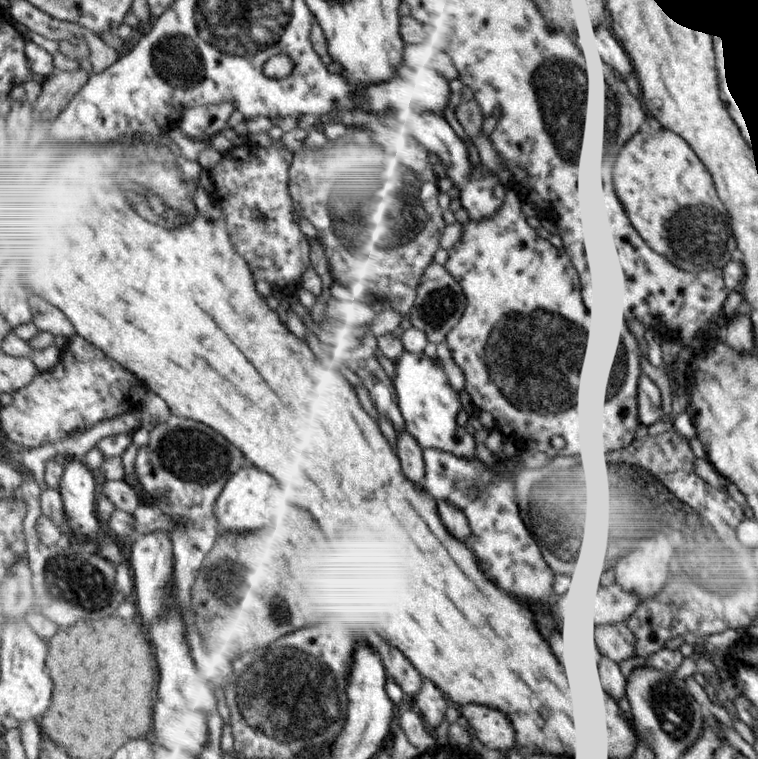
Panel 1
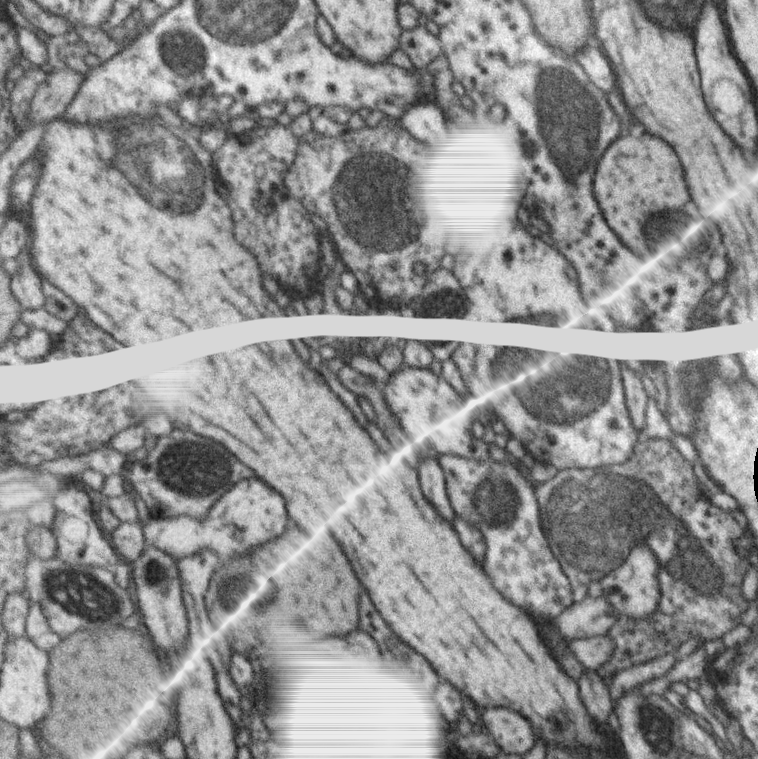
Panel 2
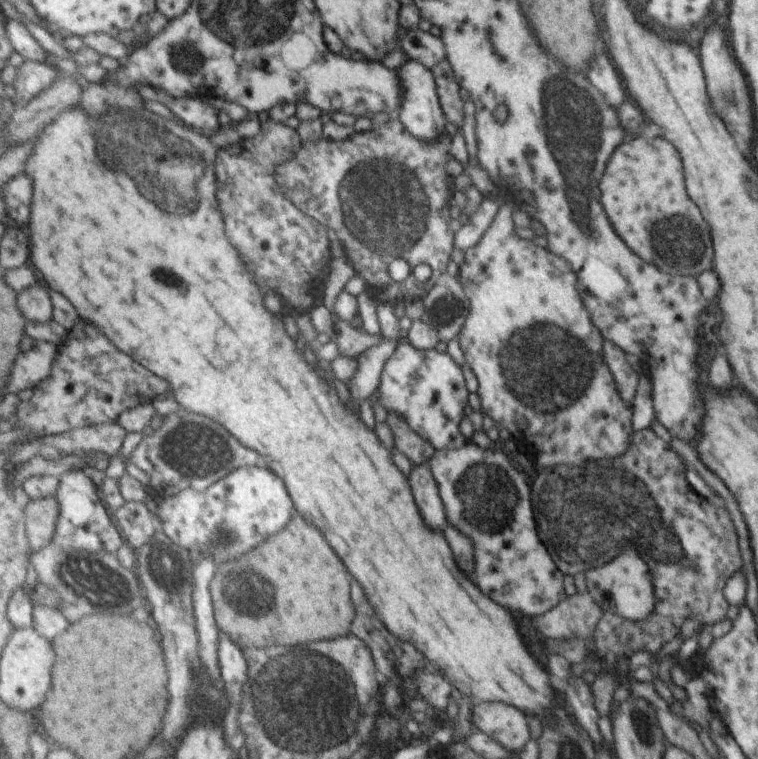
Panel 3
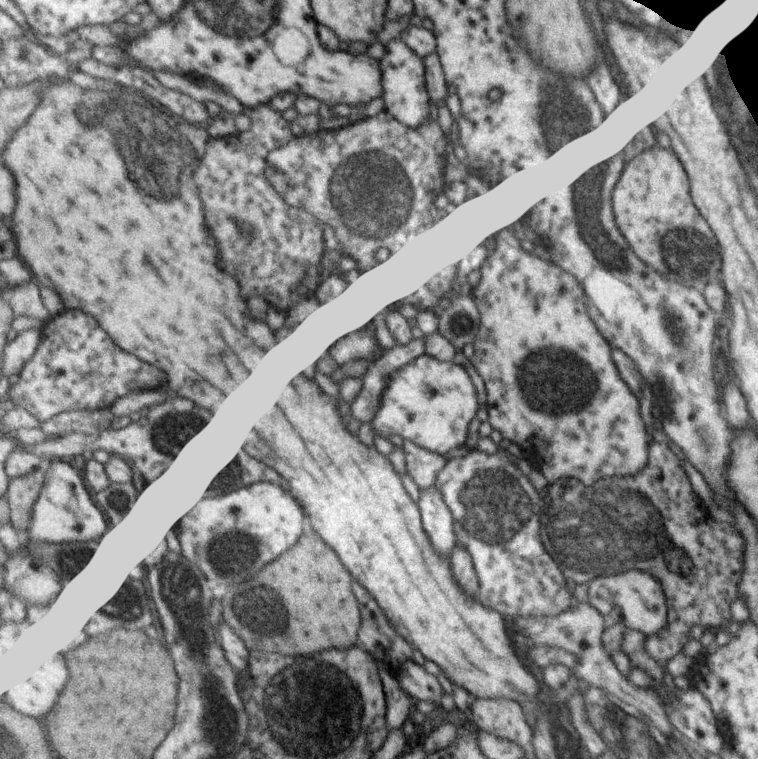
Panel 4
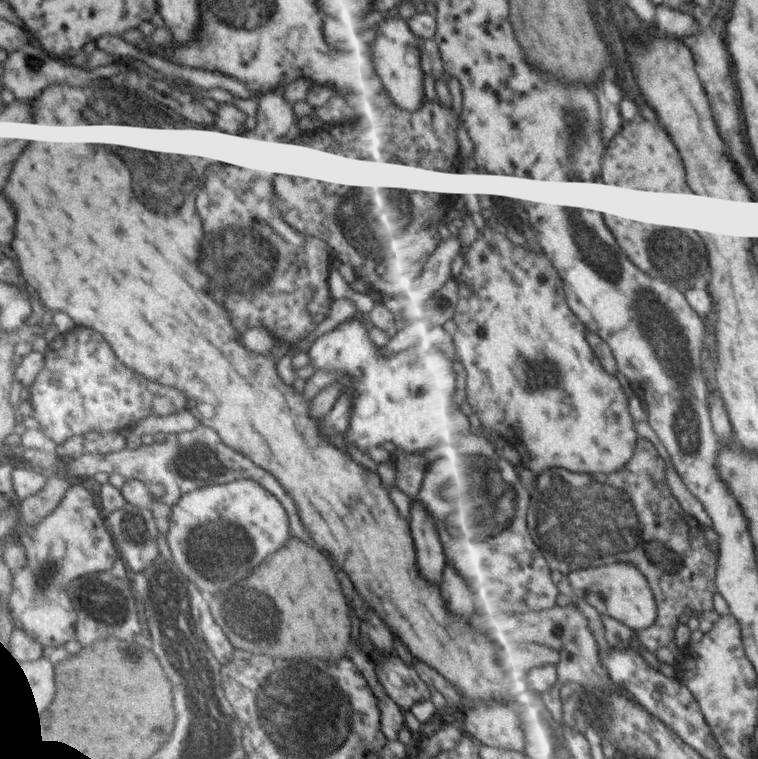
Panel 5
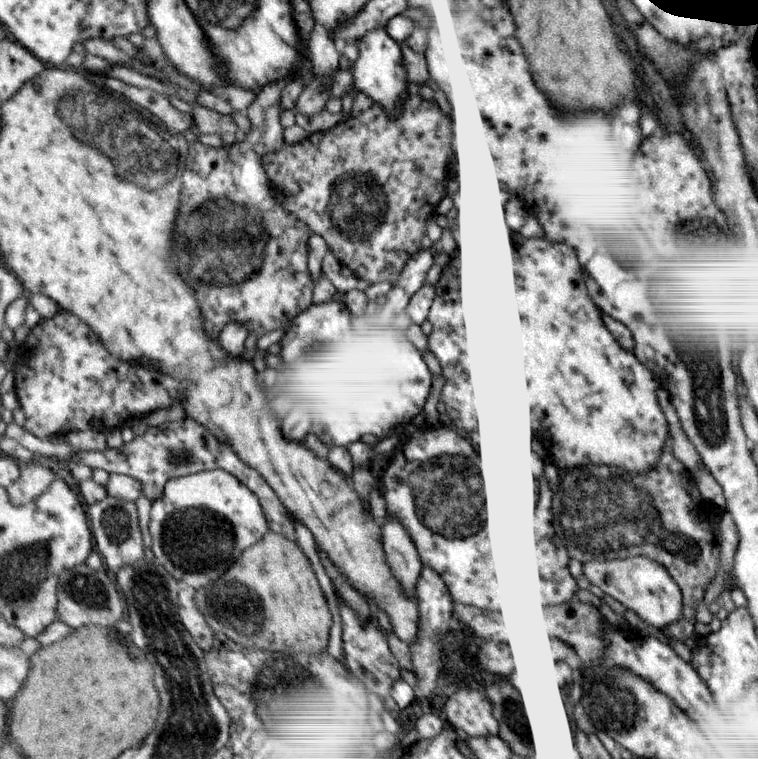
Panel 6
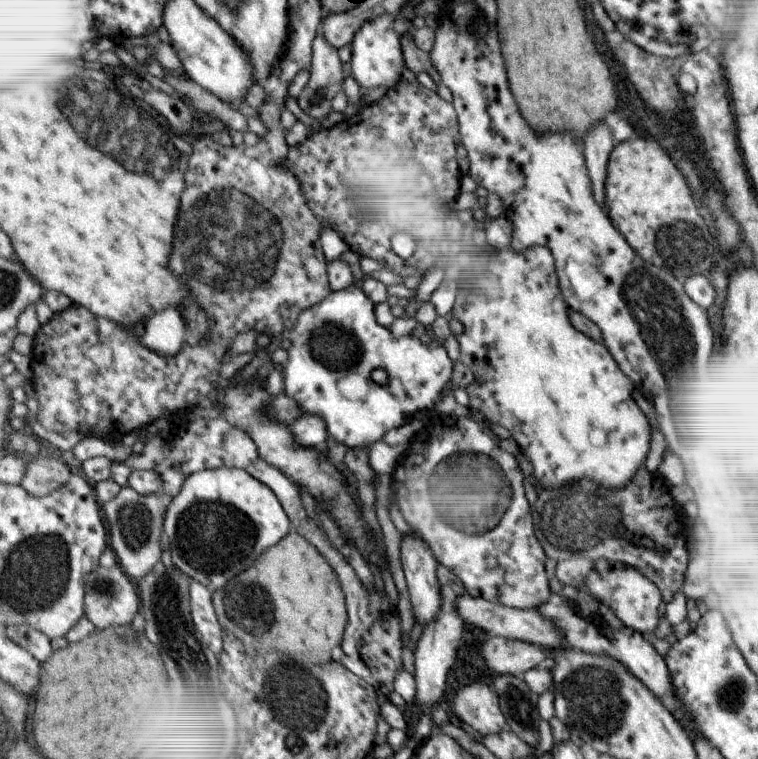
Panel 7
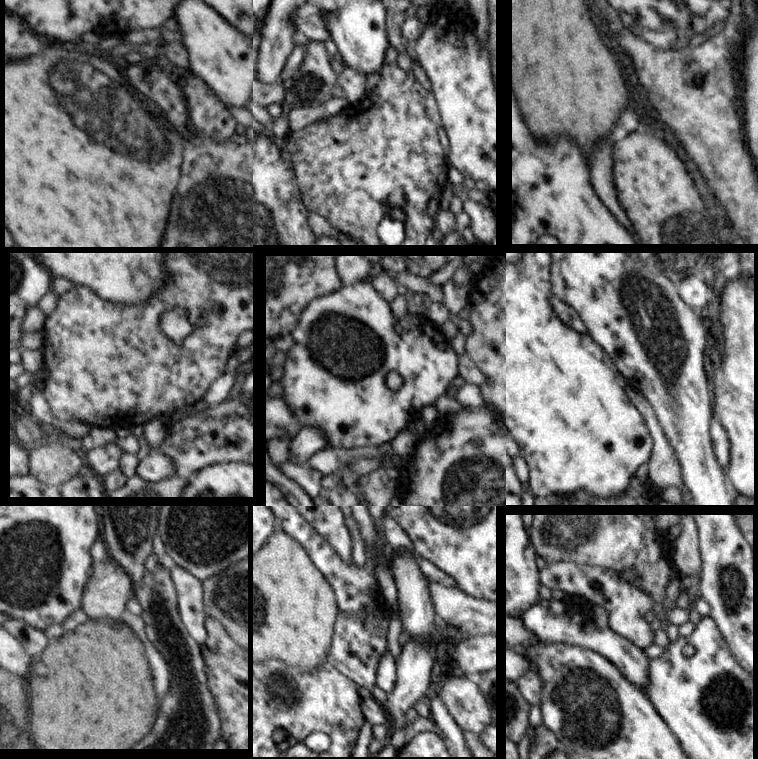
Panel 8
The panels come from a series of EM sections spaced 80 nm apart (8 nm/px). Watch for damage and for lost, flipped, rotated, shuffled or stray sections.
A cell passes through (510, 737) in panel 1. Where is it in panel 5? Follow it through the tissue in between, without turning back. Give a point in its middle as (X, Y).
(496, 726)

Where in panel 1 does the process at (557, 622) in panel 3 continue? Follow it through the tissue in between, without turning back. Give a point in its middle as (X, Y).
(614, 605)

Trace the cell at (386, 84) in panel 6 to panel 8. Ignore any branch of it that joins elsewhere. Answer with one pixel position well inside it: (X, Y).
(358, 21)

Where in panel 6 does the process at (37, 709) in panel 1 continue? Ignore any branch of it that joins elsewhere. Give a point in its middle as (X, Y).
(2, 672)

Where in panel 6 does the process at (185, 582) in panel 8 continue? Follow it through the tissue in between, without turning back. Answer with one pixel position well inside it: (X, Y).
(191, 616)

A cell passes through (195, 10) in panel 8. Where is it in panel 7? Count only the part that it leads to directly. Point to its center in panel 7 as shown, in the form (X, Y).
(211, 58)

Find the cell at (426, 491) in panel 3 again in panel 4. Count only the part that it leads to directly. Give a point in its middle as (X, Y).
(440, 521)

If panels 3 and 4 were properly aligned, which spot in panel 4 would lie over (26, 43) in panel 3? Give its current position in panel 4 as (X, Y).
(15, 31)

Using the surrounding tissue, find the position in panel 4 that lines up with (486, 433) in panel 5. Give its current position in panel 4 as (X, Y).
(501, 444)

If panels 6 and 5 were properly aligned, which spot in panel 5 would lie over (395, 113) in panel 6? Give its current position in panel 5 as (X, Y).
(403, 93)

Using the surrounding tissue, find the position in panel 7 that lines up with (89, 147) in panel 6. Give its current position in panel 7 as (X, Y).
(101, 145)

